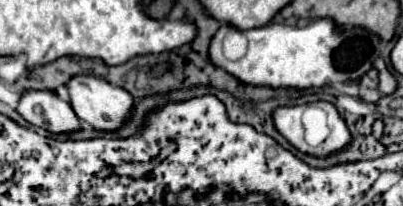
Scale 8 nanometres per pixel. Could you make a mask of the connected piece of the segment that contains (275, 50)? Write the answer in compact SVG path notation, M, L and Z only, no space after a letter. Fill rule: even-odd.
M315 20L309 26L297 28L287 24L271 24L253 30L245 30L249 40L247 54L235 62L227 60L221 52L221 40L229 30L227 24L211 38L209 58L221 70L227 70L231 76L251 86L269 86L269 88L321 88L337 82L347 82L347 78L335 78L335 58L339 58L339 50L343 50L343 32L339 34L331 20Z

